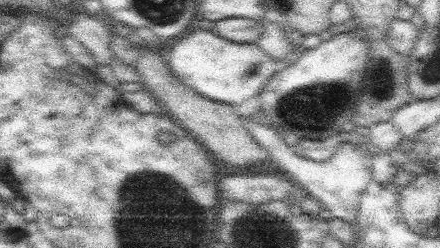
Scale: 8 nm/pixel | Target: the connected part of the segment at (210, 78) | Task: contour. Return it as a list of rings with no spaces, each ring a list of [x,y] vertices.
[[[196,30],[174,44],[167,62],[178,80],[194,88],[206,98],[238,106],[242,102],[260,96],[266,81],[276,74],[279,63],[268,56],[256,43],[236,44],[218,36],[213,30]]]

